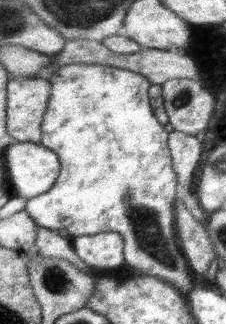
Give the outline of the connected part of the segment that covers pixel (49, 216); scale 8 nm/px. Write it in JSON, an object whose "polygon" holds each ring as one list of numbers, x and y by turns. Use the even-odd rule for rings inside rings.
{"polygon":[[76,64,60,67,56,70,56,75,45,76,48,82,50,82,50,97,47,103,45,115,41,124,42,136,40,143,42,146,54,151,60,159,60,174,54,182,52,188,48,188,48,192,39,194,34,198,27,199,24,206,24,214,30,217,33,221,36,221,38,225,48,227,54,230,64,228,68,230,70,239,80,237,83,235,93,235,106,231,114,231,120,233,124,240,124,264,127,264,138,272,139,275,148,275,152,277,158,277,162,281,170,283,178,289,178,293,184,297,186,306,189,306,190,290,194,288,196,283,194,275,190,270,187,260,183,256,180,246,176,245,176,228,175,228,175,200,176,200,176,172,172,168,171,154,167,145,169,128,161,125,158,119,152,113,151,99,149,98,148,88,150,79,144,76,138,71,128,70,125,68,116,67,113,64]]}

